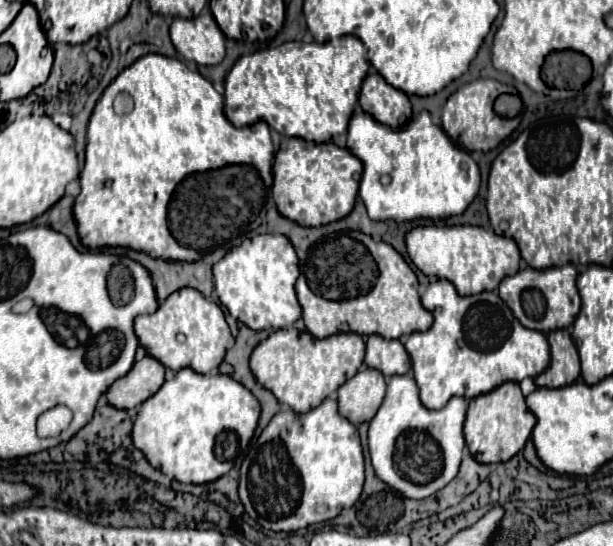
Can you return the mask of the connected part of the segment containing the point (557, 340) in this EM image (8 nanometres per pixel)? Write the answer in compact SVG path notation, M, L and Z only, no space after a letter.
M568 330L550 332L548 344L550 344L550 366L534 378L536 386L562 388L574 384L580 376L580 360Z

